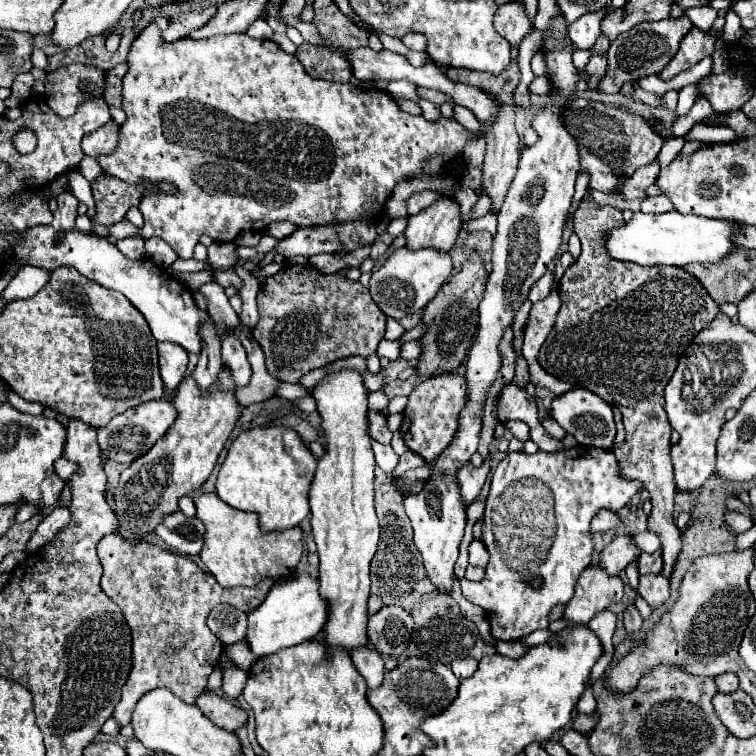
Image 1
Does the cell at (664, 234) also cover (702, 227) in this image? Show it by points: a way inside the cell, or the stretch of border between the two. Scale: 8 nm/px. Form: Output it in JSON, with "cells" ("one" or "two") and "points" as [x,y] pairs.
{"cells":"one","points":[[665,235]]}

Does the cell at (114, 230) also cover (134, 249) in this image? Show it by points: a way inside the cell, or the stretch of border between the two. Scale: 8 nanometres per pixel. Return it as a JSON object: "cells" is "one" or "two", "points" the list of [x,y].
{"cells":"two","points":[[118,241],[124,240],[125,238],[142,236]]}

